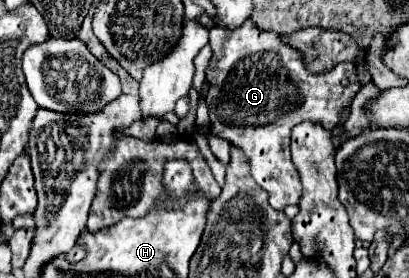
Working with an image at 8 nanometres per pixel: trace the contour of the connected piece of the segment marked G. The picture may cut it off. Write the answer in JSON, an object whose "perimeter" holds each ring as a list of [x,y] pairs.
{"perimeter":[[[248,18],[242,26],[236,30],[220,30],[224,40],[222,44],[210,46],[212,58],[206,66],[206,80],[210,84],[206,104],[208,104],[208,116],[210,116],[210,128],[208,132],[212,136],[220,136],[240,148],[250,164],[252,178],[270,194],[270,206],[274,210],[284,210],[288,204],[298,204],[302,196],[302,184],[298,178],[298,172],[290,160],[290,132],[298,122],[310,120],[320,122],[324,130],[334,130],[342,122],[342,112],[350,108],[352,98],[362,88],[356,66],[352,62],[338,64],[328,74],[310,74],[306,70],[306,64],[302,62],[300,52],[284,44],[278,34],[274,32],[262,32],[256,28],[256,24]]]}

